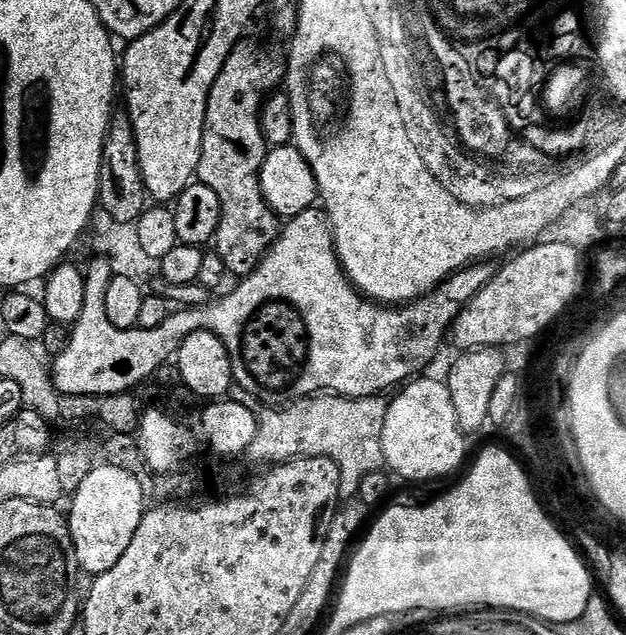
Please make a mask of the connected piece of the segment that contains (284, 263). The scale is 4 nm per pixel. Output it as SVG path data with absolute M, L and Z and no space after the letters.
M313 206L311 208L307 208L306 210L302 210L302 214L298 214L297 216L291 217L281 227L280 229L280 235L277 236L275 242L271 244L270 247L268 247L267 252L264 253L263 256L260 257L260 262L259 264L256 265L255 268L252 269L251 272L248 273L247 276L243 277L239 281L240 284L237 286L236 289L233 290L232 293L229 294L229 296L224 296L221 298L220 301L215 304L215 302L209 302L206 304L203 304L201 308L184 308L183 310L177 311L180 312L177 314L175 313L174 316L174 324L176 320L176 332L177 332L177 337L183 338L185 336L188 336L191 334L191 332L215 332L216 336L220 339L222 343L226 346L226 350L230 354L230 358L232 359L232 378L235 384L235 387L241 388L242 390L246 390L253 396L254 398L258 398L259 400L262 401L262 403L266 406L283 406L293 400L300 400L304 396L311 396L313 394L324 394L327 393L329 390L331 390L335 395L337 396L379 396L381 394L387 393L389 390L387 388L392 388L395 389L397 386L403 385L405 382L411 381L413 377L415 377L417 374L423 373L420 372L423 370L424 367L427 366L428 363L431 362L432 359L435 358L436 355L439 354L440 352L440 347L443 346L444 340L446 344L446 337L451 333L452 331L452 326L456 322L456 318L458 314L460 313L461 310L464 309L474 299L479 292L481 292L487 284L492 281L492 279L495 278L496 273L498 271L497 265L492 265L495 264L491 259L486 259L479 261L475 264L468 264L465 268L460 268L456 273L453 274L453 276L448 276L445 278L445 280L442 281L439 286L436 288L432 289L431 292L428 292L426 295L420 297L419 300L413 300L407 304L401 304L399 307L396 306L385 306L377 301L374 300L369 300L365 298L360 291L358 291L355 286L352 284L352 281L349 280L347 274L344 272L344 267L340 265L340 259L338 258L338 254L336 253L336 243L332 241L332 225L328 223L328 217L325 215L323 211L319 207Z

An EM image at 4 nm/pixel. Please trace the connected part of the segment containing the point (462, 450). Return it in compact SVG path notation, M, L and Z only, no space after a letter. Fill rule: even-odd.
M416 378L411 382L405 383L403 387L399 389L391 397L388 405L388 413L386 414L386 426L382 426L382 450L384 451L384 462L389 473L401 476L404 480L440 480L443 476L448 476L451 472L456 472L460 468L460 463L464 460L464 455L468 452L468 444L466 441L466 433L460 429L460 423L458 418L454 414L454 402L450 402L450 390L448 389L447 383L443 379L440 380L420 380L424 378Z

